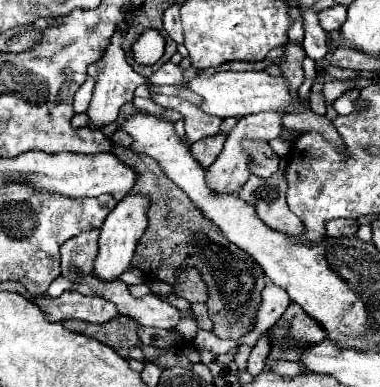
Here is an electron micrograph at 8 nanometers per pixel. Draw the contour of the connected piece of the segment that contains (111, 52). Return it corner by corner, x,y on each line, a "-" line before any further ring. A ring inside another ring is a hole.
117,31
111,39
111,45
107,47
105,55
97,61
97,83
95,83
95,89
93,89
93,99
89,103
89,109
87,109
87,117
89,117
89,127
91,129
101,129
103,125
109,125
117,119
119,115
119,109
133,101
133,91
139,87
139,85
151,85
149,79
145,79
143,75
135,73
133,67
125,61
125,51
121,47
121,31

